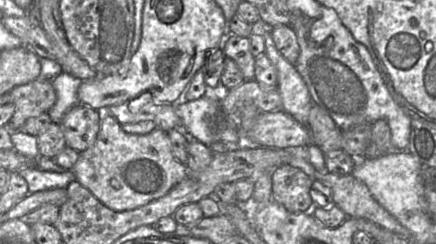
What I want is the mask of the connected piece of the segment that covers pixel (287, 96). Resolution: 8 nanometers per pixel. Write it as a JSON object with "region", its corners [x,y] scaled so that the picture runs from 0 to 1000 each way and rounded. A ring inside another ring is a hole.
{"region":[[[601,94],[601,123],[608,164],[608,221],[635,295],[635,352],[647,406],[644,447],[686,504],[706,516],[709,463],[720,430],[706,357],[679,275],[638,209],[622,115]]]}

